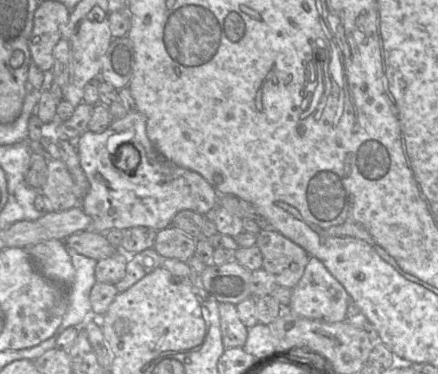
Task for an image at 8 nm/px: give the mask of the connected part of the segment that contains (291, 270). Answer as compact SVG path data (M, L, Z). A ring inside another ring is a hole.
M273 229L261 230L255 245L263 256L261 268L273 275L277 285L295 287L303 276L310 255Z

